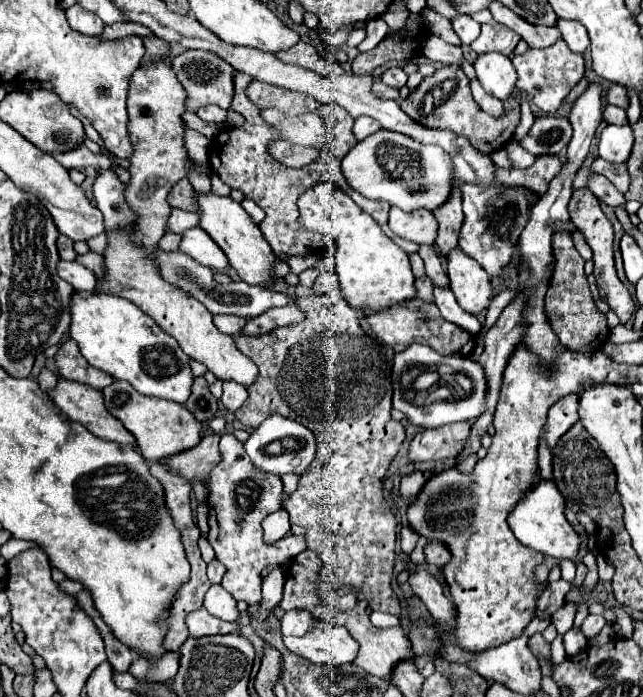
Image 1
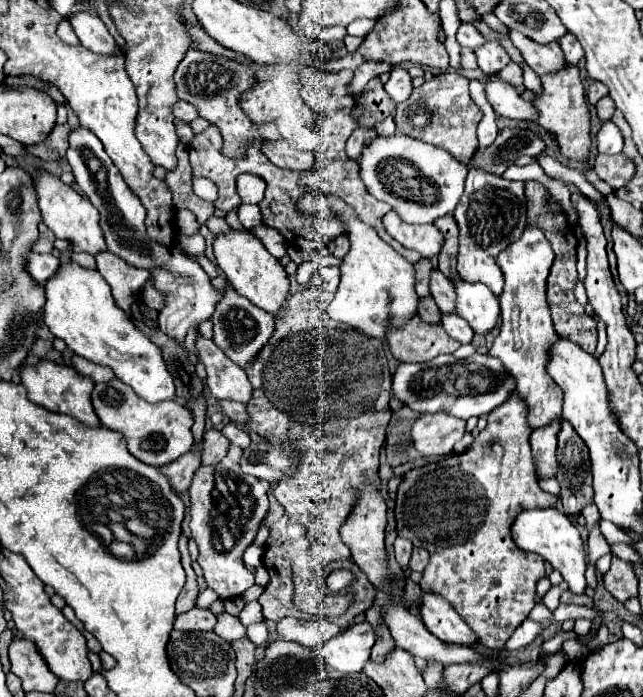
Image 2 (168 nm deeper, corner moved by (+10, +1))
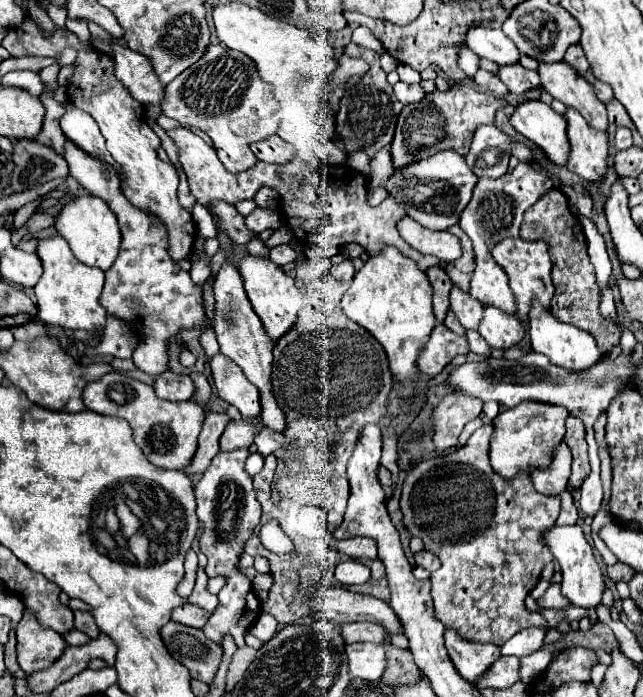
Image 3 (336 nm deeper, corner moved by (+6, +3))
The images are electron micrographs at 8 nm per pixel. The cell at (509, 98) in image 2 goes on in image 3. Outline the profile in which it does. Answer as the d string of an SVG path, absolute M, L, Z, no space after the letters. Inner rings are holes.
M540 100L524 102L510 116L510 124L544 150L546 158L556 166L568 164L566 120Z

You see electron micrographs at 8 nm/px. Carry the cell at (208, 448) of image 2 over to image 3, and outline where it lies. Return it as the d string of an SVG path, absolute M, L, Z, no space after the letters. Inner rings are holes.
M232 420L220 438L220 450L230 452L238 448L250 448L254 436L256 436L256 424L248 420L236 420L236 422Z

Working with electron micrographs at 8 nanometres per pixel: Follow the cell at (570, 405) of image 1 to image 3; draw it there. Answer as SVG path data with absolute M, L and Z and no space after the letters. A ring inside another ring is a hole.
M562 442L556 448L556 458L548 470L538 470L532 474L532 482L536 492L544 496L558 496L566 490L568 486L568 476L570 476L570 464L572 464L572 454L568 446Z

